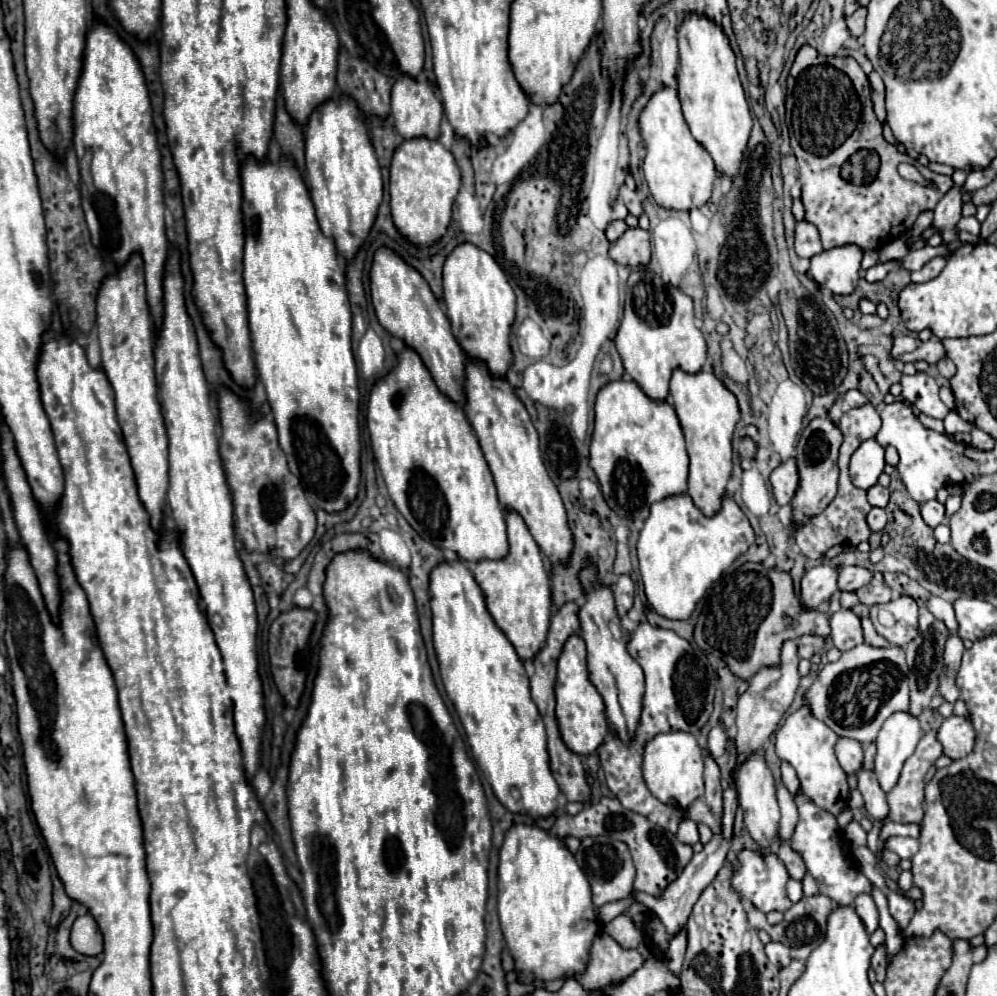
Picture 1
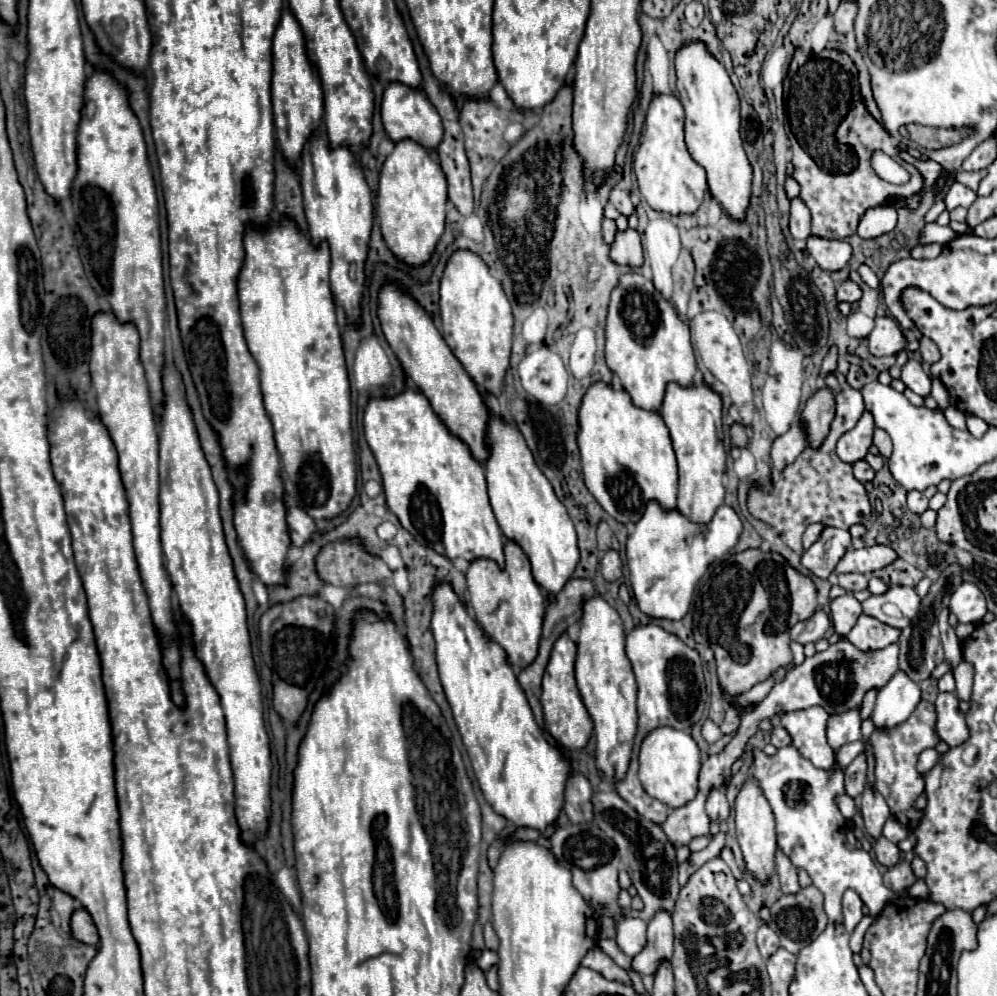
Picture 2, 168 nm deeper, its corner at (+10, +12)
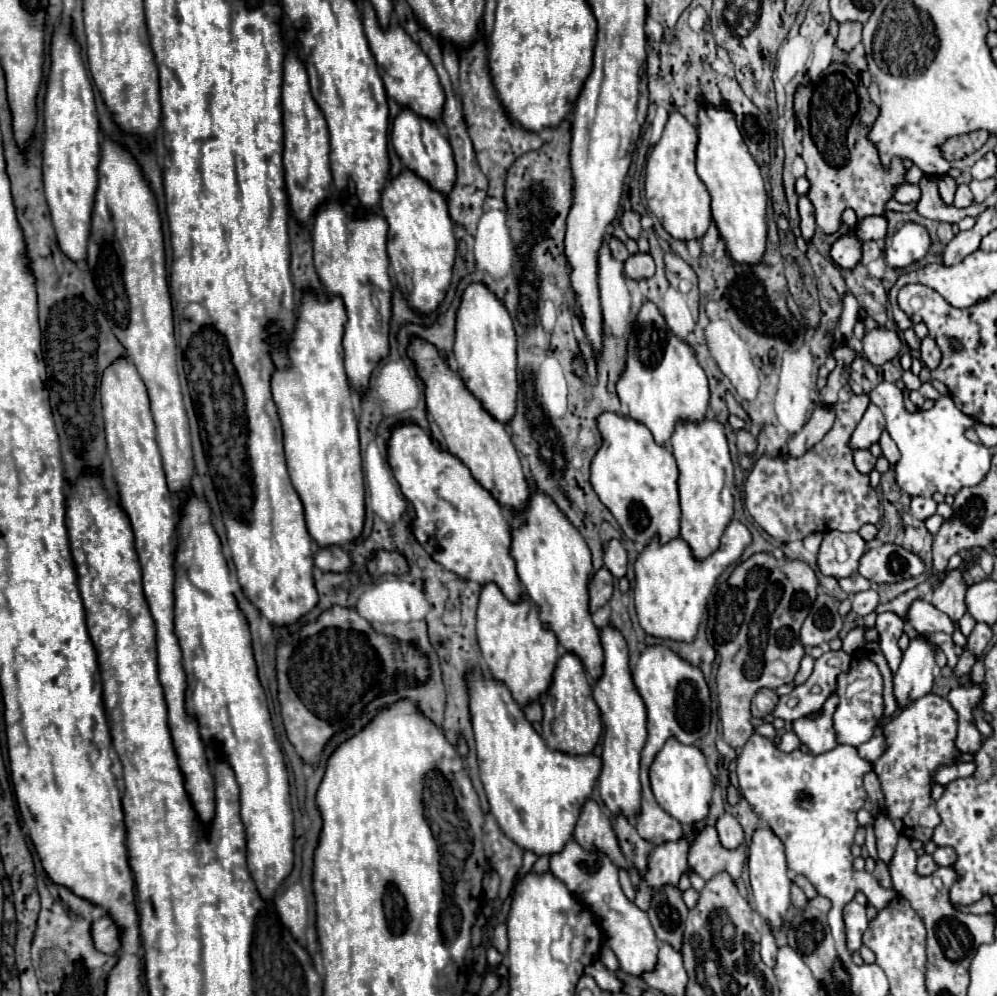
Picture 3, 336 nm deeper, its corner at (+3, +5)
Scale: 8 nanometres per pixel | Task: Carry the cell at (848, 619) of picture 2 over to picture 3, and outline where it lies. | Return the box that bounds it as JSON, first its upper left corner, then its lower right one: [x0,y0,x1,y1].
[853,589,879,617]

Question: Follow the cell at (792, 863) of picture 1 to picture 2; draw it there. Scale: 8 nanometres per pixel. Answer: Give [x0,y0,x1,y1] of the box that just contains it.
[776,848,800,894]

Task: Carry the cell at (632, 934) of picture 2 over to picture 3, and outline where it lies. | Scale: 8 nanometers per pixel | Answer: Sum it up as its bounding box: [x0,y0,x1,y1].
[549,841,659,977]

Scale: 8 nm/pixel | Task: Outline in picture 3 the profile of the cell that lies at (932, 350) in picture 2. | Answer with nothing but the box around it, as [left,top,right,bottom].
[921,337,941,369]

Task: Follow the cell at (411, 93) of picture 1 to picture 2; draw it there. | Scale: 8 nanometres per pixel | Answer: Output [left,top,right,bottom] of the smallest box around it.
[380,82,442,150]

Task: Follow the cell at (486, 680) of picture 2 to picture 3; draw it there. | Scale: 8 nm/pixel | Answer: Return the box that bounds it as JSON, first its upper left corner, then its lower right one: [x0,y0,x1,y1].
[467,673,601,857]

